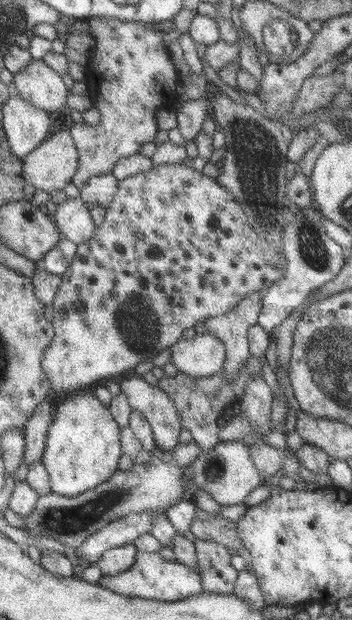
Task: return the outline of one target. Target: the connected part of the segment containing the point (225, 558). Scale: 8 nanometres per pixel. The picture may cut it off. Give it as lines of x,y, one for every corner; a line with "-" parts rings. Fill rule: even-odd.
196,538
194,546
203,591
232,594
236,577
239,577
238,569
230,565
232,553
226,547
204,539

